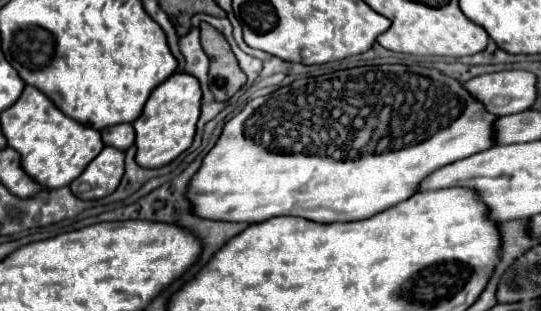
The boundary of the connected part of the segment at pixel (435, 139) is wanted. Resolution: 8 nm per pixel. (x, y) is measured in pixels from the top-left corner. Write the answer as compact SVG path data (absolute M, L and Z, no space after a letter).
M383 64L383 66L361 66L351 70L339 70L333 74L323 74L315 78L299 78L289 86L283 86L275 90L273 94L261 96L251 100L237 116L233 116L213 150L203 158L203 164L199 172L193 176L189 184L189 200L195 204L197 216L211 218L211 220L227 220L227 222L265 222L275 216L303 216L313 222L353 222L363 220L369 216L375 216L377 212L383 212L385 208L391 208L399 202L405 202L415 192L419 192L421 180L425 176L431 176L437 168L443 168L447 164L453 164L461 158L473 156L481 150L487 150L493 146L493 120L499 116L489 116L481 104L477 104L475 96L469 96L465 92L465 86L461 80L447 76L435 68L425 66L405 66L405 64Z

